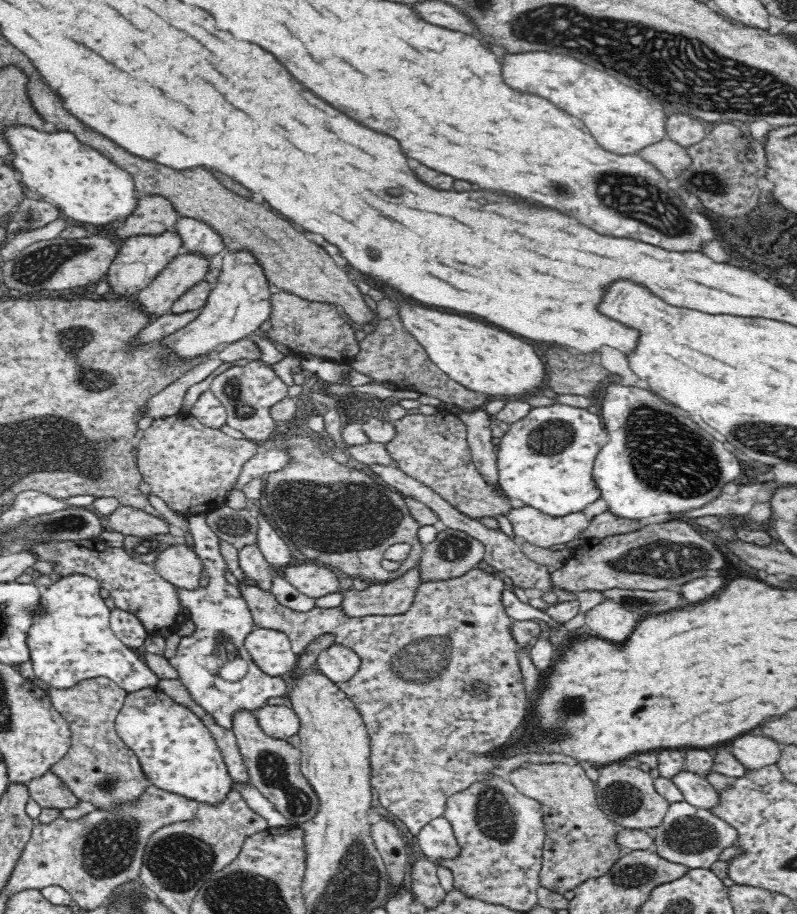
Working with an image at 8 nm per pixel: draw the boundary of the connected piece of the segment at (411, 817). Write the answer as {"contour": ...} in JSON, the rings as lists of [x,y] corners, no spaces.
{"contour":[[[476,567],[466,571],[460,578],[452,578],[440,584],[439,582],[426,582],[420,584],[416,590],[414,602],[412,606],[404,612],[404,614],[394,614],[388,616],[368,615],[365,617],[348,617],[344,615],[342,607],[320,608],[316,607],[308,612],[298,612],[291,608],[282,606],[276,597],[270,591],[261,590],[256,586],[240,586],[240,592],[244,600],[246,600],[253,623],[256,628],[267,628],[270,630],[279,630],[288,635],[291,640],[291,650],[298,656],[304,653],[304,650],[311,644],[314,638],[322,636],[322,634],[335,634],[335,643],[344,645],[358,654],[362,659],[362,664],[358,672],[347,681],[339,683],[342,692],[354,702],[356,708],[360,711],[365,727],[370,737],[371,748],[371,785],[378,793],[378,799],[381,805],[390,811],[393,816],[398,817],[412,833],[417,836],[421,828],[424,828],[428,822],[443,816],[448,797],[460,790],[468,788],[472,783],[482,779],[484,775],[492,770],[492,757],[498,753],[502,746],[506,745],[510,734],[527,721],[526,714],[526,691],[523,683],[523,676],[519,668],[519,657],[516,640],[512,634],[511,616],[508,616],[504,603],[502,603],[502,592],[505,591],[506,582],[502,580],[500,575],[487,568]]]}

